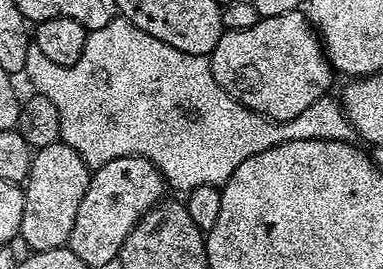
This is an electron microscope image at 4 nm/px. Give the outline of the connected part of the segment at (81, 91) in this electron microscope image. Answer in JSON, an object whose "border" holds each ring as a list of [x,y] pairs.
{"border":[[[115,18],[108,26],[87,33],[84,52],[80,62],[72,66],[59,66],[50,61],[33,42],[28,46],[27,61],[23,72],[31,88],[37,95],[51,99],[60,114],[61,134],[59,139],[80,153],[90,169],[112,162],[112,158],[125,156],[143,156],[152,161],[162,171],[162,179],[171,189],[179,188],[182,194],[191,192],[196,186],[225,184],[228,178],[240,166],[272,146],[297,140],[331,140],[332,142],[350,142],[356,133],[352,122],[348,122],[346,112],[333,95],[316,98],[304,114],[287,120],[269,120],[259,112],[253,112],[239,100],[234,100],[212,74],[209,59],[196,54],[184,54],[152,34],[144,34],[132,22]]]}

